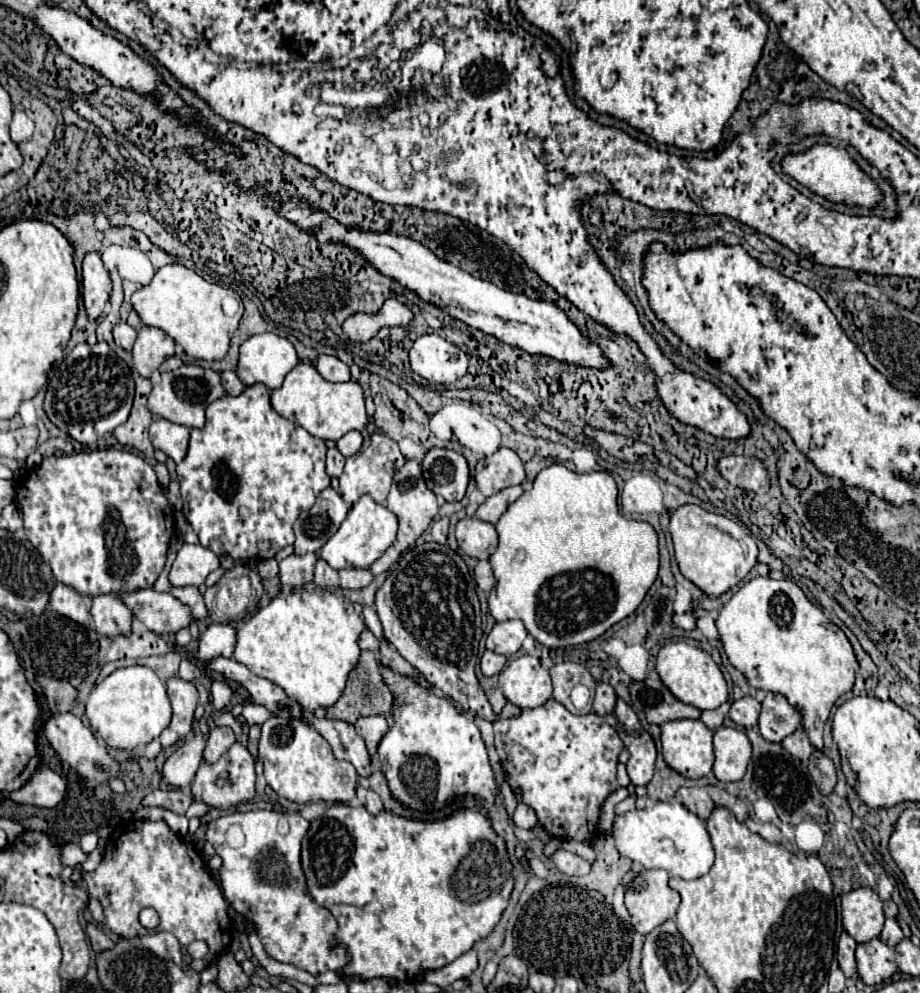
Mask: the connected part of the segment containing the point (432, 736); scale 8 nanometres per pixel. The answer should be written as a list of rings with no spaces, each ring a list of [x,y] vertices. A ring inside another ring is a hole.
[[[380,666],[380,674],[396,706],[390,714],[392,726],[378,744],[382,772],[392,796],[416,810],[436,810],[448,798],[464,794],[476,794],[494,802],[496,780],[474,720],[460,712],[454,700],[422,686],[414,676],[402,676],[390,666]]]

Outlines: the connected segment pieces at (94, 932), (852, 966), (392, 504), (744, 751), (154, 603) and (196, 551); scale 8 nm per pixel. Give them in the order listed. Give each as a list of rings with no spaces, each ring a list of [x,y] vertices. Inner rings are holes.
[[[88,922],[86,934],[88,934],[88,938],[90,938],[90,944],[92,944],[92,950],[94,950],[94,952],[102,952],[102,950],[114,946],[114,942],[106,936],[106,932],[100,930],[100,928],[96,928],[92,922]]]
[[[842,932],[840,936],[840,942],[838,942],[838,964],[844,972],[844,976],[852,976],[852,972],[856,970],[856,956],[854,956],[854,950],[856,950],[856,940]]]
[[[406,460],[406,464],[394,474],[394,482],[392,482],[392,488],[390,488],[390,494],[388,494],[388,508],[390,512],[394,512],[398,516],[398,522],[400,522],[400,528],[398,528],[398,538],[396,542],[368,568],[374,576],[386,572],[390,568],[392,562],[396,562],[400,558],[400,554],[404,550],[408,550],[416,538],[430,526],[430,522],[434,520],[434,516],[438,514],[438,502],[436,502],[436,494],[426,486],[424,482],[424,476],[422,476],[422,466],[420,462],[416,460]]]
[[[720,726],[714,732],[714,776],[720,782],[736,782],[746,774],[752,744],[744,730]]]
[[[142,588],[134,592],[122,590],[118,596],[132,614],[156,634],[172,634],[190,624],[190,608],[180,604],[168,592]]]
[[[182,544],[170,570],[172,586],[200,586],[220,566],[218,556],[202,544]]]

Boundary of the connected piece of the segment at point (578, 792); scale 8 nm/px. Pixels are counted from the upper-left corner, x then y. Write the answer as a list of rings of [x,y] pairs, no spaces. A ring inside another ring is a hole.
[[[552,698],[540,708],[524,708],[514,718],[498,718],[494,746],[506,782],[514,792],[522,792],[522,802],[536,812],[550,836],[594,842],[598,814],[604,800],[616,790],[618,754],[624,750],[608,718],[594,712],[574,716]]]

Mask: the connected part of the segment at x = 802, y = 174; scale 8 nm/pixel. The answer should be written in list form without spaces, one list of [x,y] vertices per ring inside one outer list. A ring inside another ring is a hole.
[[[814,144],[804,152],[788,152],[782,158],[782,172],[806,186],[810,192],[824,196],[826,200],[834,204],[844,204],[844,206],[862,206],[862,208],[876,208],[882,200],[884,194],[876,186],[876,182],[862,170],[848,154],[846,148],[838,148],[832,144]]]

